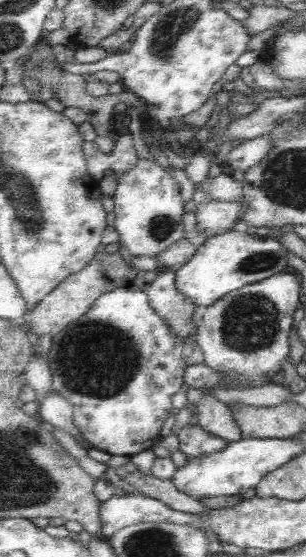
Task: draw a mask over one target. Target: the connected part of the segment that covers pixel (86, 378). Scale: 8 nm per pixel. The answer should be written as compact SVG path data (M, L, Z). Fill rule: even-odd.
M143 282L133 286L119 288L119 290L110 291L103 294L93 304L93 307L79 321L69 324L65 329L53 334L52 346L49 350L49 364L52 372L52 390L61 397L66 398L72 404L73 419L75 427L82 434L82 438L87 439L91 447L99 448L109 452L112 456L128 456L151 449L156 441L161 438L161 430L169 413L173 410L171 397L183 382L183 372L188 364L184 361L183 346L175 336L169 331L169 326L157 315L157 312L151 308L148 302L147 294L143 287Z

